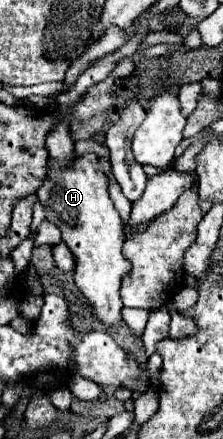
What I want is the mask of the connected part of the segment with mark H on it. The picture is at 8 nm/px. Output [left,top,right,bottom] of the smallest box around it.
[37,153,129,327]

